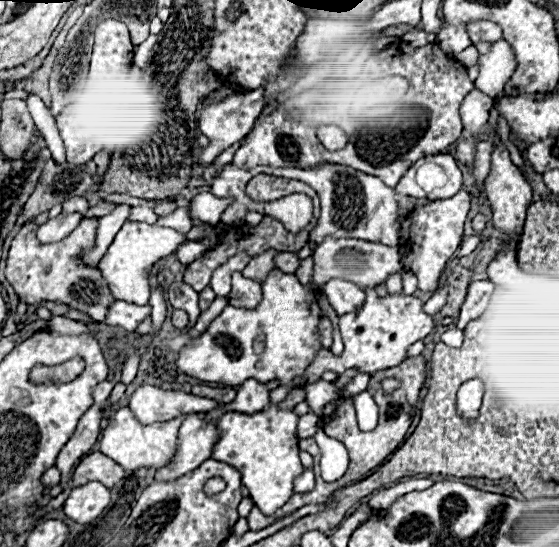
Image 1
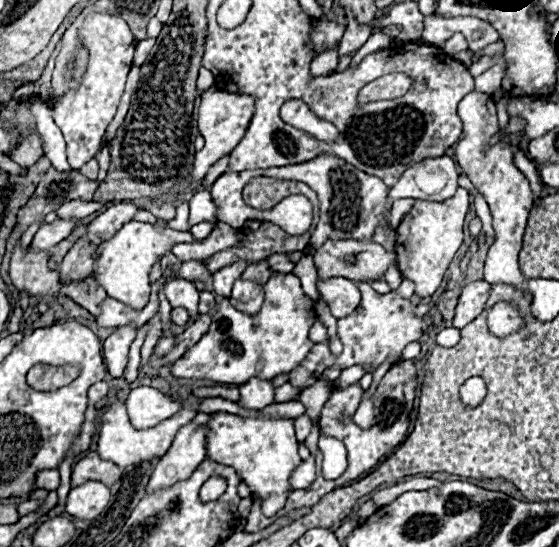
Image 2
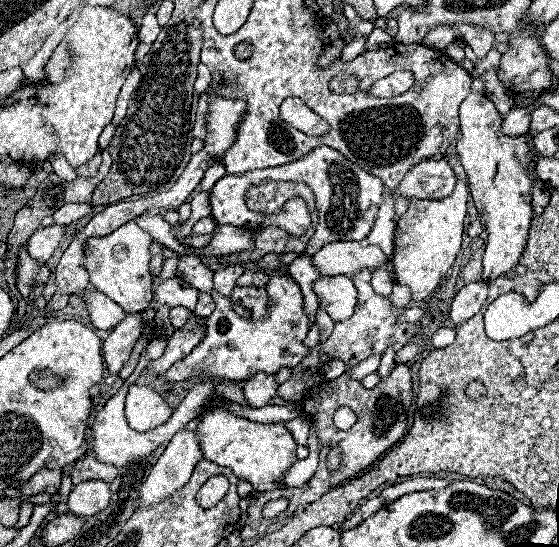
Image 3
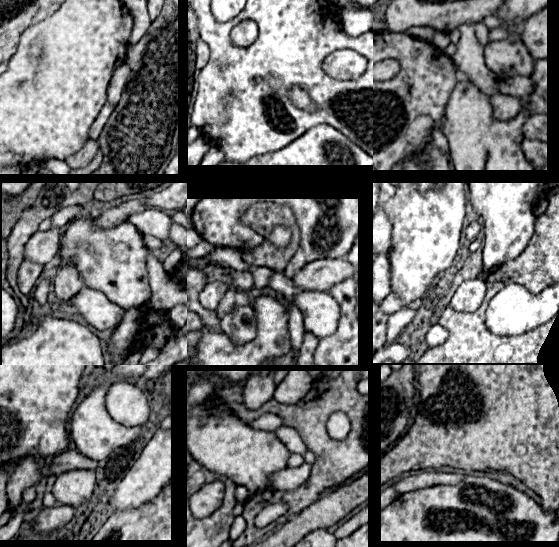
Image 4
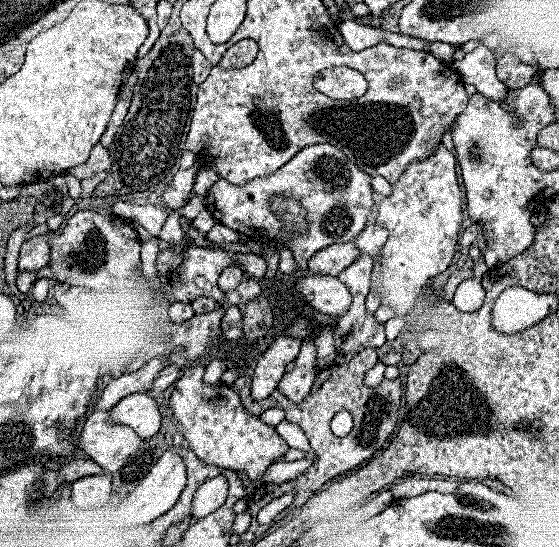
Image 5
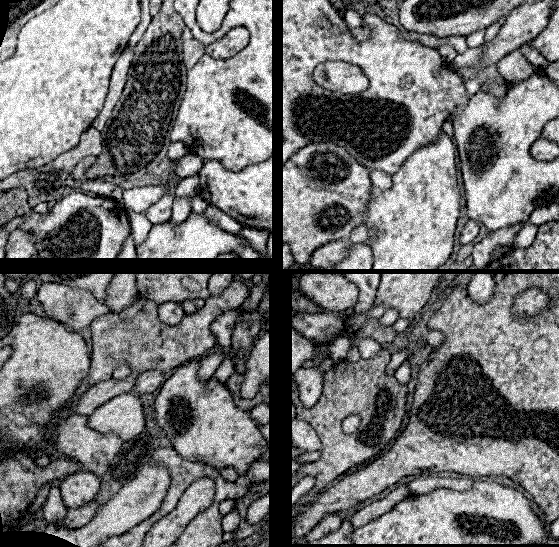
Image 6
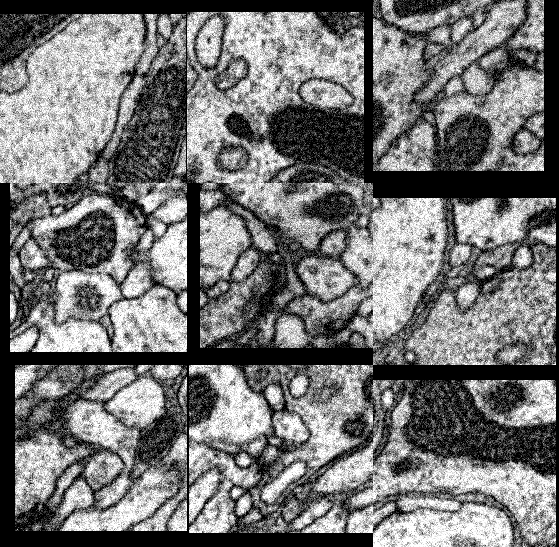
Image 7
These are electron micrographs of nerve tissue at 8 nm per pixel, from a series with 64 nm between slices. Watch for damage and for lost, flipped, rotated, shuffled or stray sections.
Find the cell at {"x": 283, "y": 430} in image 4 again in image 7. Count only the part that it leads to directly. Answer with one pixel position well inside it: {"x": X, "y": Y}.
{"x": 287, "y": 426}

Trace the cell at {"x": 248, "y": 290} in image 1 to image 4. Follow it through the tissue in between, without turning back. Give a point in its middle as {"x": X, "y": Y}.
{"x": 240, "y": 327}

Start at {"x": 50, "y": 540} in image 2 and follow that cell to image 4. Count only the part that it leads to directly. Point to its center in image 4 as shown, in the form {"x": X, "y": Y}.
{"x": 50, "y": 519}

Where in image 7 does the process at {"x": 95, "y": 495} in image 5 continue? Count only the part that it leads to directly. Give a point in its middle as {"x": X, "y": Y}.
{"x": 103, "y": 468}

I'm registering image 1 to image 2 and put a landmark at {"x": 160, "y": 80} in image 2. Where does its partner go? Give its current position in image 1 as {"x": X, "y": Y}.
{"x": 160, "y": 80}

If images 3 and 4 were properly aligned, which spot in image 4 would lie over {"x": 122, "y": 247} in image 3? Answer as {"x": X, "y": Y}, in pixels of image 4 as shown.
{"x": 123, "y": 247}

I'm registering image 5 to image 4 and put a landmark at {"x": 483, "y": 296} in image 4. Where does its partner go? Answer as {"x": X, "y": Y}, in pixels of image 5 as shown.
{"x": 483, "y": 298}

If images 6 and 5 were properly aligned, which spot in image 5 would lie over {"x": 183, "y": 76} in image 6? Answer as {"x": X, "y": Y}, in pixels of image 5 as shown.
{"x": 191, "y": 92}

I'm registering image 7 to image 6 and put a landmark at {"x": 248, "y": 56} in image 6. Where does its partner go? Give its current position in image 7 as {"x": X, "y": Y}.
{"x": 247, "y": 84}

